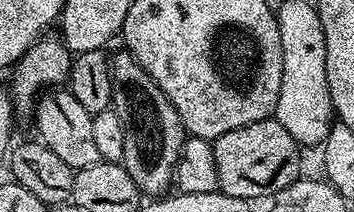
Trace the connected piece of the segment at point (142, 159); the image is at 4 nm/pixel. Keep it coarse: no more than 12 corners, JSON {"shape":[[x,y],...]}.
{"shape":[[112,53],[124,170],[169,192],[186,130],[131,53]]}

